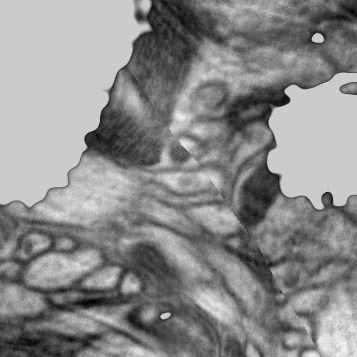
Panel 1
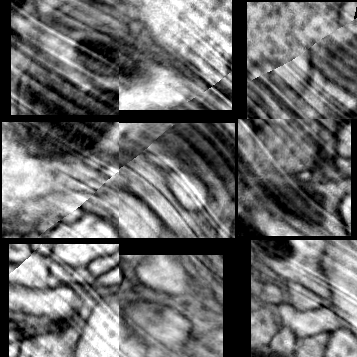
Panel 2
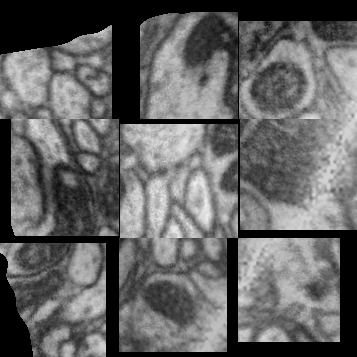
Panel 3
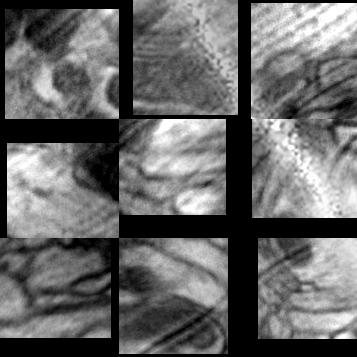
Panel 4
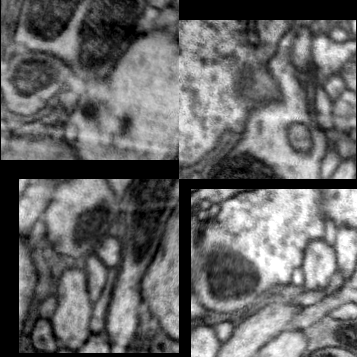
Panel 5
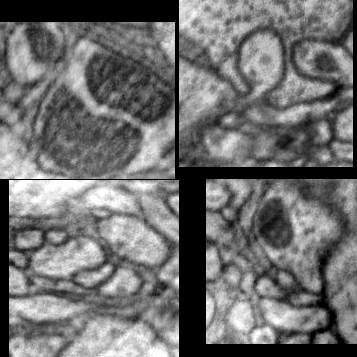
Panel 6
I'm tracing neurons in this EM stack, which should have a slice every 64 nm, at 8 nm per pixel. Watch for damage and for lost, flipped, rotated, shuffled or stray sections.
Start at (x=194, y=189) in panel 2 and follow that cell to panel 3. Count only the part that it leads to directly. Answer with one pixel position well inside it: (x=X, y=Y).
(x=164, y=244)

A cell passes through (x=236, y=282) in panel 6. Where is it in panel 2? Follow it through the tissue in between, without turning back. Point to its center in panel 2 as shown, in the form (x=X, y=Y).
(x=201, y=287)

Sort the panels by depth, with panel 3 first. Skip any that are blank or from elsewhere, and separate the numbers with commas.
3, 1, 5, 4, 6, 2

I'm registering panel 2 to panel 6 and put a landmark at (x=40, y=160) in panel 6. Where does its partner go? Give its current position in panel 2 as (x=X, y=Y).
(x=28, y=146)

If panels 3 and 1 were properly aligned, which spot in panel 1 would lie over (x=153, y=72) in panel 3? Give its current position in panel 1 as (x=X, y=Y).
(x=25, y=214)

